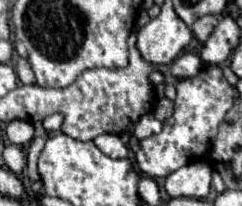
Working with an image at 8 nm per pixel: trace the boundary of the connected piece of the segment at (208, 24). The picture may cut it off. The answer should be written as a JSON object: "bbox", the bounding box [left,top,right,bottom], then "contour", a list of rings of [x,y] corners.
{"bbox":[191,16,219,42],"contour":[[[201,16],[201,18],[193,24],[191,30],[193,30],[193,34],[195,34],[197,40],[205,42],[217,24],[219,24],[219,18],[217,18],[217,16]]]}

